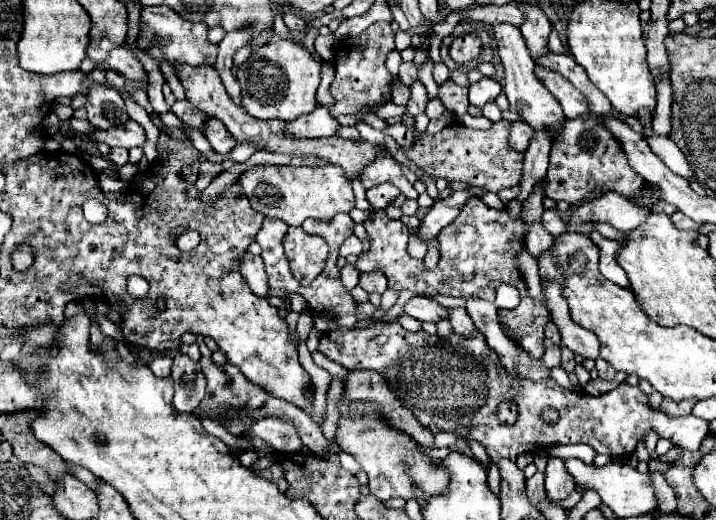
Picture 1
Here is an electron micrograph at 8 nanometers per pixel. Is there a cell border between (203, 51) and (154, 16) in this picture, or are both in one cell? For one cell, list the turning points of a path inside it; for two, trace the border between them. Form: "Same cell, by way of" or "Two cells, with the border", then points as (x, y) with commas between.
Same cell, by way of (180, 33)

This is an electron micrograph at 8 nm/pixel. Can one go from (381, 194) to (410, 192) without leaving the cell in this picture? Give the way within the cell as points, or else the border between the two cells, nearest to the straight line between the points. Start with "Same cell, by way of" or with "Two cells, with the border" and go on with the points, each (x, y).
Two cells, with the border (367, 190), (371, 189), (372, 187), (375, 187), (376, 185), (381, 185), (382, 183), (391, 183), (400, 190), (402, 197)

